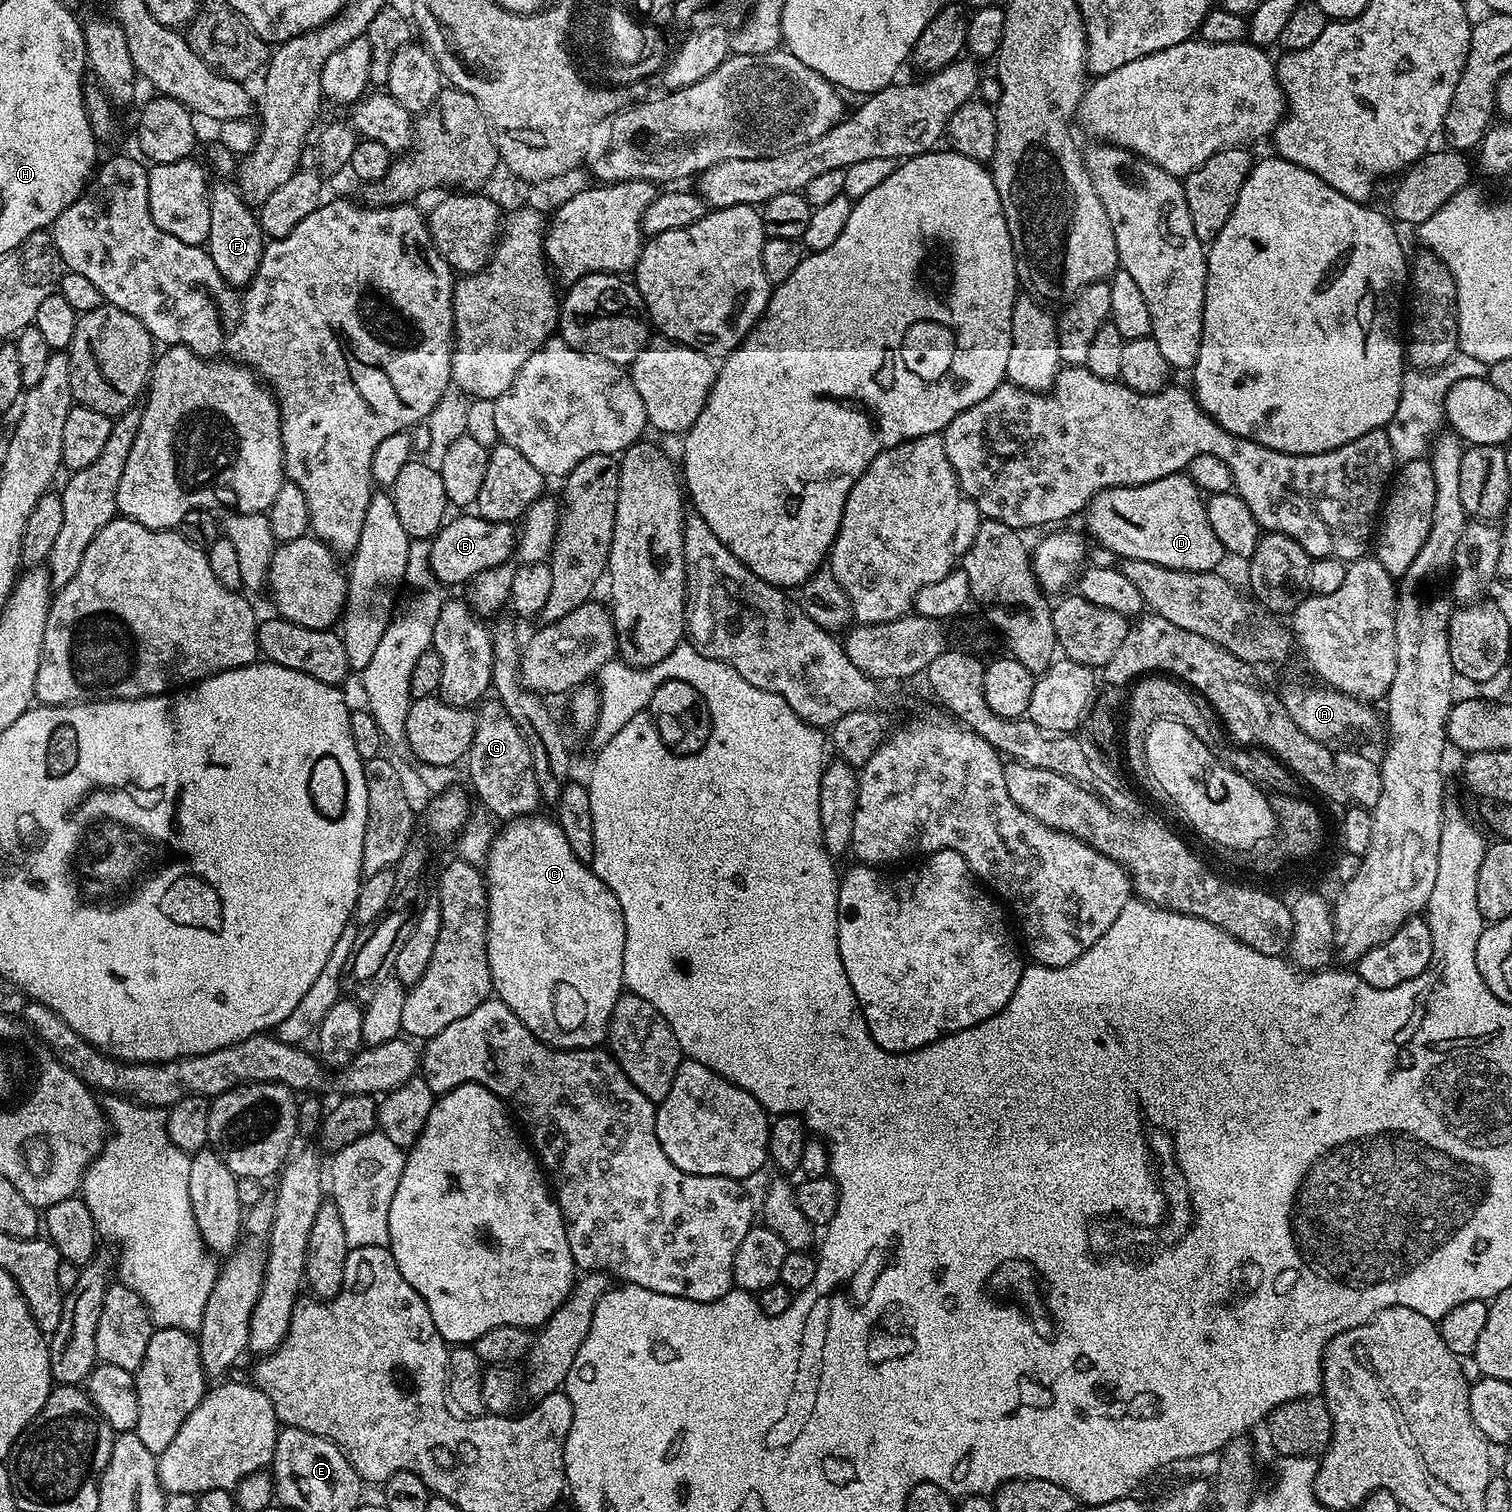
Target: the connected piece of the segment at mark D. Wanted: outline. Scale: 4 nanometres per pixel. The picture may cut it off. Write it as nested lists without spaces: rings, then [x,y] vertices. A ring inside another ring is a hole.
[[[1175,472],[1149,484],[1107,488],[1088,503],[1087,535],[1121,561],[1154,562],[1172,570],[1214,572],[1226,560],[1222,542],[1210,526],[1208,505],[1200,487],[1184,472]]]

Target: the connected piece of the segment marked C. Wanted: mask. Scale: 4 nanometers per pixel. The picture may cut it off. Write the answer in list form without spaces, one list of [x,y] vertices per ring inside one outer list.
[[[541,814],[518,817],[507,821],[492,837],[492,845],[488,851],[486,865],[486,883],[488,885],[488,965],[492,975],[493,993],[544,1044],[551,1048],[599,1048],[605,1043],[608,1034],[608,1023],[612,1017],[614,1006],[620,1001],[624,987],[624,947],[626,946],[626,922],[622,918],[622,906],[618,906],[618,898],[592,872],[589,865],[584,864],[570,850],[570,842],[566,842],[566,834],[562,834],[555,819],[548,820]]]

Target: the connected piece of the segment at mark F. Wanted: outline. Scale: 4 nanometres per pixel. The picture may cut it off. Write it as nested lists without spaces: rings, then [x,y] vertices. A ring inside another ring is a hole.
[[[216,182],[211,185],[208,194],[210,234],[206,247],[210,258],[214,258],[214,266],[218,266],[220,277],[233,288],[240,290],[251,282],[258,270],[258,262],[262,262],[266,237],[264,231],[260,229],[257,213],[239,191],[230,185],[232,184],[228,182]]]

